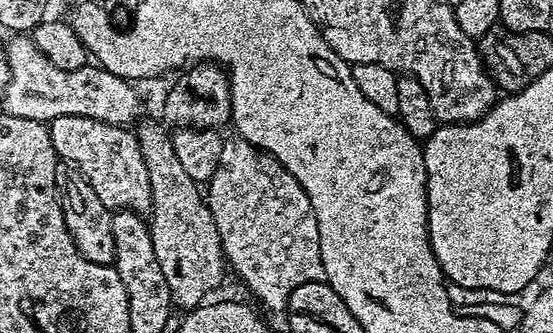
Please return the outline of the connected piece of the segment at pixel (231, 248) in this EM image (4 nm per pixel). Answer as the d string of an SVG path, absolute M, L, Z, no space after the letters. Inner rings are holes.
M232 137L225 138L219 168L215 168L215 176L211 176L207 183L209 211L215 220L215 228L219 228L221 247L232 271L234 268L238 272L250 292L263 305L271 310L284 311L291 292L295 292L299 284L325 281L315 208L311 208L311 200L299 180L295 180L295 176L291 176L291 172L287 172L273 154L251 144L246 138Z

